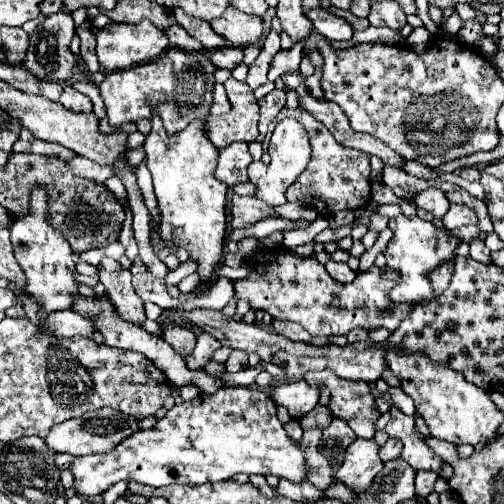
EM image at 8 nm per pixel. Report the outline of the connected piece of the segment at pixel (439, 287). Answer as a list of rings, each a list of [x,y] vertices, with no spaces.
[[[440,265],[440,269],[436,269],[436,273],[432,273],[430,281],[434,285],[434,293],[436,295],[444,293],[444,289],[448,287],[448,281],[452,277],[452,269],[454,269],[454,265]]]

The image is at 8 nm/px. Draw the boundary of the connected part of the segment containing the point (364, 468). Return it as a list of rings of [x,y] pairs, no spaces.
[[[356,439],[348,449],[336,479],[348,483],[352,491],[364,491],[372,479],[382,471],[384,463],[378,457],[378,443],[374,439]]]

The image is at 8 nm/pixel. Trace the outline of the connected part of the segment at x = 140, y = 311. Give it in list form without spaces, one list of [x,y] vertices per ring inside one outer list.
[[[104,257],[98,265],[100,271],[100,283],[106,287],[106,293],[110,297],[110,301],[114,303],[114,307],[118,309],[118,313],[132,323],[142,323],[144,321],[144,303],[142,299],[136,295],[130,279],[130,271],[126,271],[118,261]]]

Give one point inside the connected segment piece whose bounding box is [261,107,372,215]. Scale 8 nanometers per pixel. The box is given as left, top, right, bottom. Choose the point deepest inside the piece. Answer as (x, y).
(336, 178)

